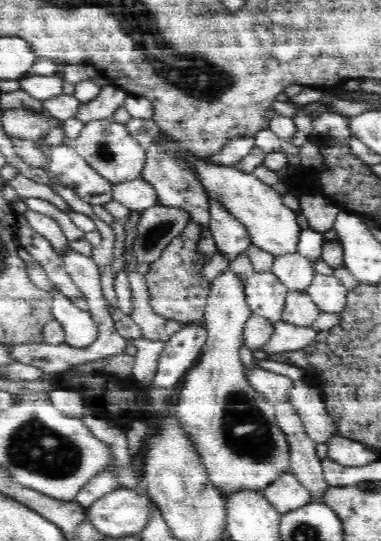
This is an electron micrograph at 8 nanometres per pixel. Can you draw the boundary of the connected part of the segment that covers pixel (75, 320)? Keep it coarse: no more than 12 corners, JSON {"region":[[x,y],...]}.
{"region":[[54,293],[52,314],[65,343],[88,348],[99,333],[94,316]]}

